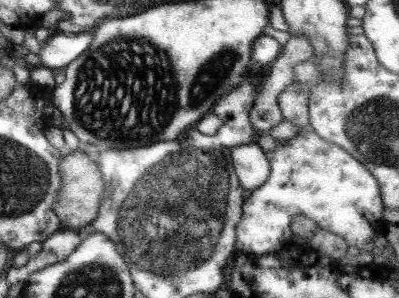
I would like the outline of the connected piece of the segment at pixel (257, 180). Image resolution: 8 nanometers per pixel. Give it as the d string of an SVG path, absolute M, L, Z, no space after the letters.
M257 143L237 145L230 149L229 155L243 190L251 191L263 185L269 173L269 162Z

